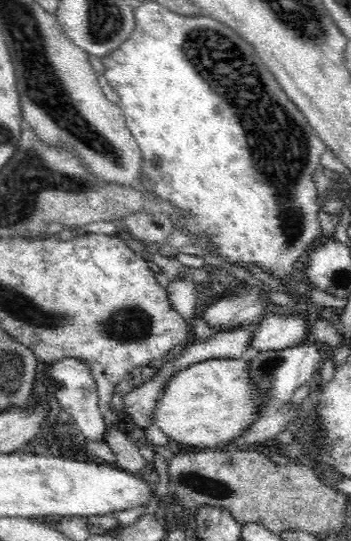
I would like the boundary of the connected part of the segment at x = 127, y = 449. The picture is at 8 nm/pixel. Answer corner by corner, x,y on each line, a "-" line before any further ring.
117,427
106,428
103,438
116,455
116,465
119,468
131,474
142,474
142,470
149,462
139,453
138,447
128,439
126,432

